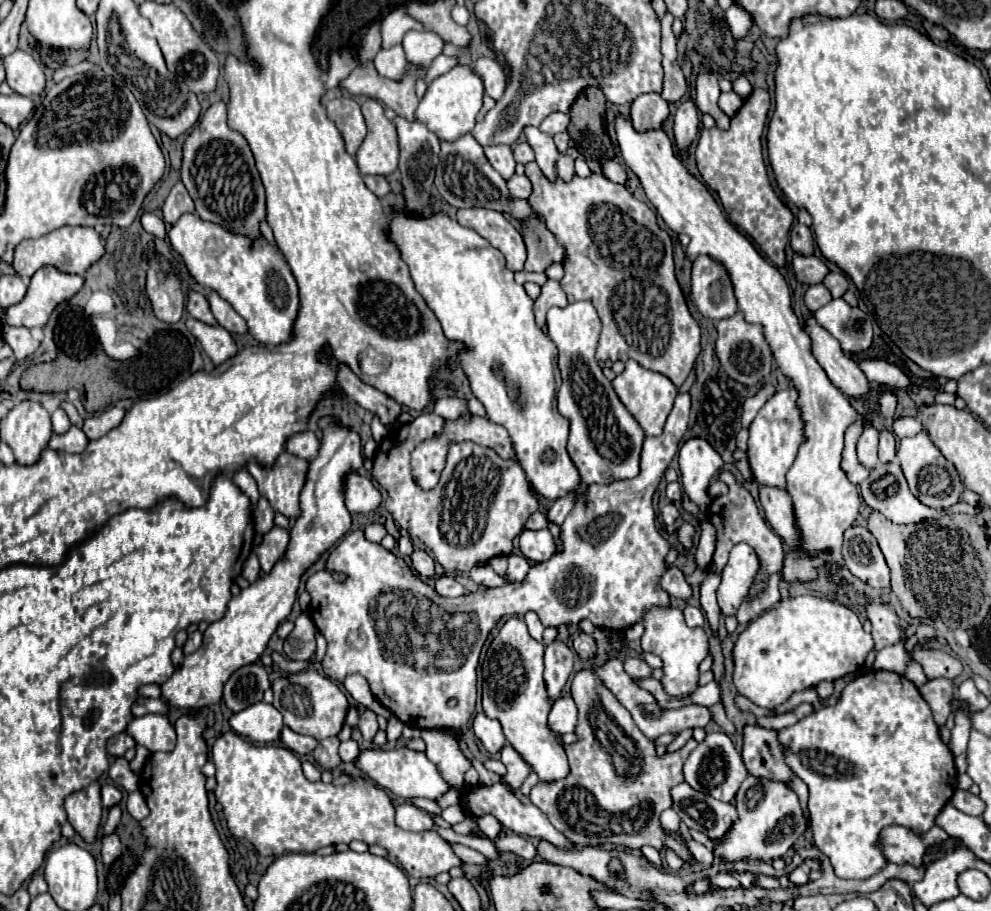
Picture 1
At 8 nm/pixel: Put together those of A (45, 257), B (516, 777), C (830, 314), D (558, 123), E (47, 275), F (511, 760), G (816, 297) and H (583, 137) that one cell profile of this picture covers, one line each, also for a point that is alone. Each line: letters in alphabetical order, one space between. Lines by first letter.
A
B F
C
D
E
G
H

